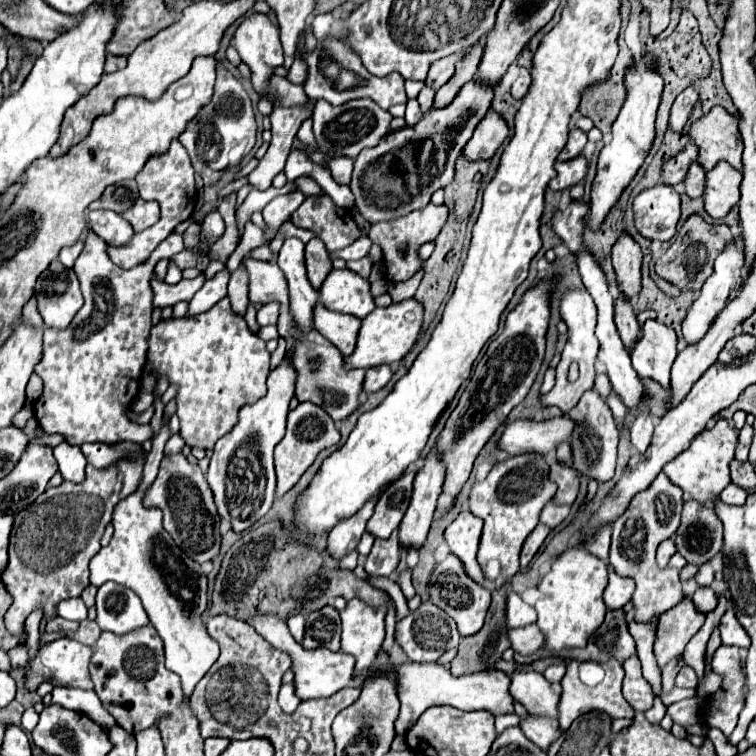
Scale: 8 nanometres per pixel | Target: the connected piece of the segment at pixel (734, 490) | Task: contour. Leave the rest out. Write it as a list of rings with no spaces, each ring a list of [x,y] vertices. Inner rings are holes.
[[[730,484],[730,486],[726,486],[726,490],[722,490],[720,500],[722,500],[724,504],[742,506],[742,504],[746,502],[746,496],[748,496],[748,492],[746,492],[744,488],[738,488],[736,484]]]

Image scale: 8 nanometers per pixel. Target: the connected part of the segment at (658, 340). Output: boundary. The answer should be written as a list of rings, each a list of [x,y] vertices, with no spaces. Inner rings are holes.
[[[646,320],[642,338],[630,352],[632,366],[640,378],[652,378],[670,388],[670,368],[676,358],[676,332],[656,320]]]

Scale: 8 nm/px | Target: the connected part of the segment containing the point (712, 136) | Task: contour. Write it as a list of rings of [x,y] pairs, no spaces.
[[[714,106],[708,114],[696,120],[688,130],[690,140],[698,148],[698,164],[708,172],[716,162],[726,160],[736,170],[742,168],[742,138],[738,118],[724,108]]]

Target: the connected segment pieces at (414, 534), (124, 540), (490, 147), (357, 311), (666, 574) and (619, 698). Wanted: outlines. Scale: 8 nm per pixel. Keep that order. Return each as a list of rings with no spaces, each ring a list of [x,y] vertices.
[[[432,450],[424,458],[424,466],[418,470],[414,478],[414,490],[410,498],[410,506],[400,524],[400,542],[422,546],[426,534],[432,524],[432,516],[436,510],[436,500],[442,492],[446,466],[442,466],[436,450]]]
[[[164,418],[160,432],[152,440],[152,450],[146,456],[142,484],[132,496],[118,502],[112,514],[114,536],[110,544],[90,560],[90,584],[98,588],[104,582],[118,582],[126,588],[132,588],[142,598],[150,624],[158,630],[164,642],[166,668],[182,678],[184,694],[190,696],[200,678],[218,660],[220,650],[210,634],[206,634],[206,624],[202,620],[202,614],[208,606],[208,578],[202,572],[202,566],[182,554],[170,534],[162,528],[162,512],[158,508],[142,506],[142,496],[158,474],[158,466],[164,456],[164,444],[170,436],[172,432],[168,428],[168,418]]]
[[[490,110],[484,116],[484,120],[476,126],[474,136],[468,140],[468,144],[462,150],[462,156],[466,156],[466,160],[470,162],[488,160],[494,156],[494,152],[506,140],[506,136],[508,136],[506,122],[502,120],[502,116]]]
[[[348,268],[330,272],[320,288],[320,302],[328,310],[352,314],[360,320],[376,308],[370,294],[370,282]]]
[[[660,472],[646,490],[638,492],[630,500],[626,512],[614,522],[608,564],[618,576],[632,578],[636,582],[636,590],[632,596],[634,622],[650,624],[656,618],[660,618],[666,610],[672,610],[672,606],[678,606],[682,598],[686,598],[678,578],[680,572],[676,568],[658,568],[656,564],[656,548],[660,542],[664,542],[678,530],[680,512],[682,512],[682,490],[674,486],[664,472]]]
[[[610,658],[608,662],[602,664],[604,670],[606,670],[606,676],[602,680],[602,684],[590,688],[586,684],[580,682],[578,678],[578,660],[572,660],[568,662],[568,672],[566,676],[562,678],[562,694],[560,694],[560,702],[558,702],[558,724],[560,724],[560,730],[568,730],[570,724],[582,716],[582,714],[588,714],[592,710],[602,710],[606,712],[608,716],[612,716],[612,720],[616,718],[632,718],[634,716],[634,710],[630,704],[626,704],[624,696],[622,694],[622,682],[624,679],[624,669],[622,664],[618,664],[614,658]]]

